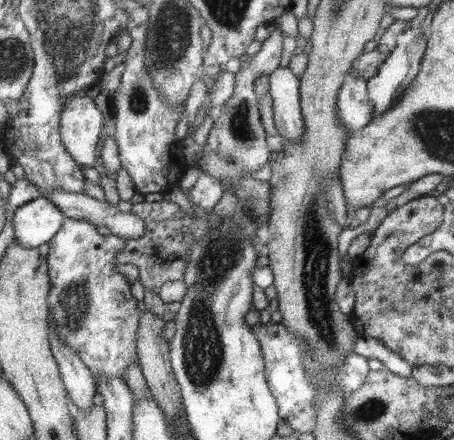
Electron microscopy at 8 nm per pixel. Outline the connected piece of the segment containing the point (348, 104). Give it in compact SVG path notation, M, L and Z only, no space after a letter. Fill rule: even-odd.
M347 78L339 93L338 116L347 130L358 131L373 120L374 112L364 78Z

